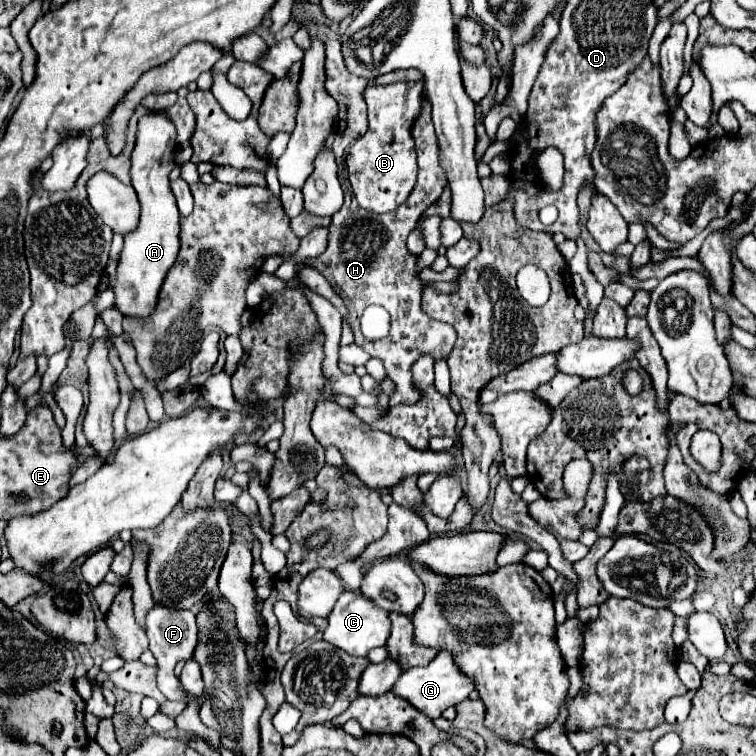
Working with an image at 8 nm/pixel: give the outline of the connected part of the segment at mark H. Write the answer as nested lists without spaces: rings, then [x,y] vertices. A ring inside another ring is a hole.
[[[423,98],[421,114],[412,126],[412,137],[417,150],[419,176],[417,188],[409,194],[409,198],[399,206],[393,214],[375,214],[361,210],[357,200],[353,198],[353,190],[345,190],[343,208],[331,218],[329,226],[329,246],[323,254],[319,254],[319,272],[329,280],[333,290],[347,304],[347,322],[353,330],[355,344],[361,346],[369,356],[377,356],[385,364],[385,374],[395,382],[395,390],[389,396],[389,406],[397,404],[413,404],[417,402],[417,390],[411,380],[411,364],[425,352],[433,354],[433,358],[447,358],[457,334],[453,326],[433,322],[421,310],[421,290],[423,282],[415,276],[415,256],[411,256],[405,248],[405,240],[416,227],[419,216],[437,202],[443,192],[445,172],[439,166],[439,146],[433,122],[431,122],[431,106],[429,100]],[[369,304],[381,304],[391,314],[391,330],[385,338],[367,340],[361,334],[359,318]]]

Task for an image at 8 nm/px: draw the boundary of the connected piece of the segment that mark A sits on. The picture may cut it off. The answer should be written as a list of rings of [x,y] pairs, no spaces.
[[[149,114],[141,118],[131,162],[131,184],[141,202],[141,218],[137,230],[125,234],[125,246],[119,256],[113,292],[115,306],[123,316],[147,320],[157,306],[157,294],[165,282],[165,274],[177,260],[181,246],[179,210],[169,188],[169,172],[175,168],[175,126],[169,118],[163,114]]]

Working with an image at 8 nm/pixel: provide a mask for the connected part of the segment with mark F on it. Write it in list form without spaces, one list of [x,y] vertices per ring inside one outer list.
[[[153,606],[145,618],[145,632],[149,638],[149,650],[157,660],[157,688],[169,700],[187,702],[185,694],[179,690],[179,678],[173,674],[173,668],[179,660],[187,660],[193,656],[193,650],[197,646],[195,614],[191,610],[169,610],[165,606]]]

